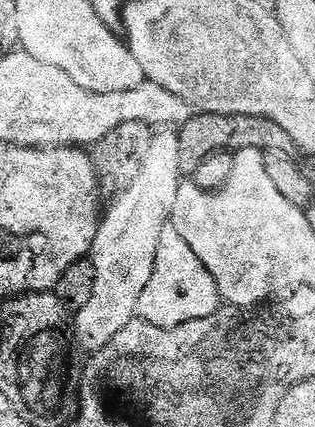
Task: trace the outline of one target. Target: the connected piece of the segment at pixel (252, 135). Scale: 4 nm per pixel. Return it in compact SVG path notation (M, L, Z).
M204 111L196 113L191 122L184 123L178 128L179 144L181 145L181 169L183 175L194 176L196 169L201 166L205 157L213 157L218 151L230 151L232 153L241 149L257 149L264 152L269 149L281 149L294 152L295 142L277 125L277 121L265 117L249 117L248 115L230 115L229 113L209 113Z

